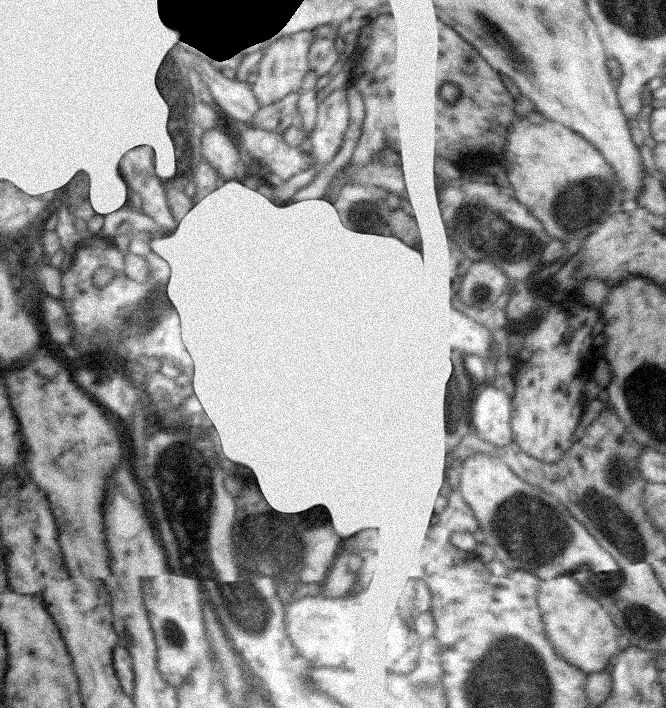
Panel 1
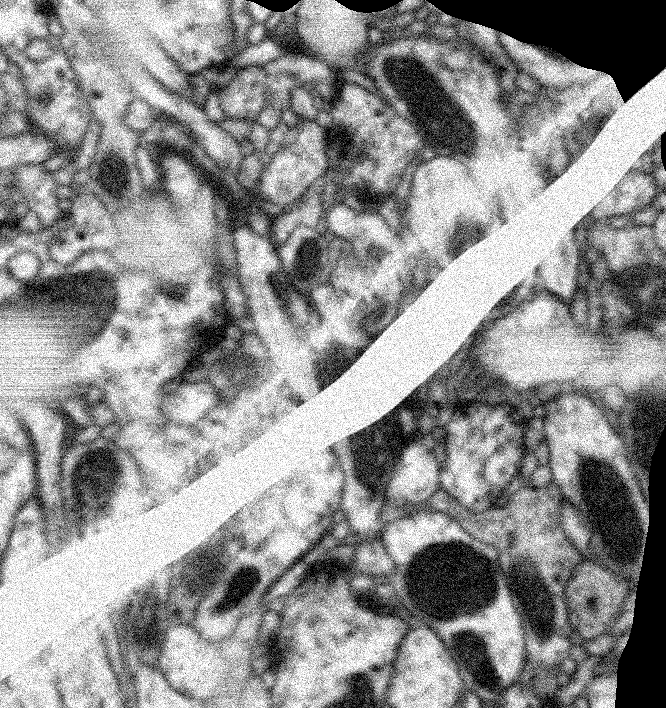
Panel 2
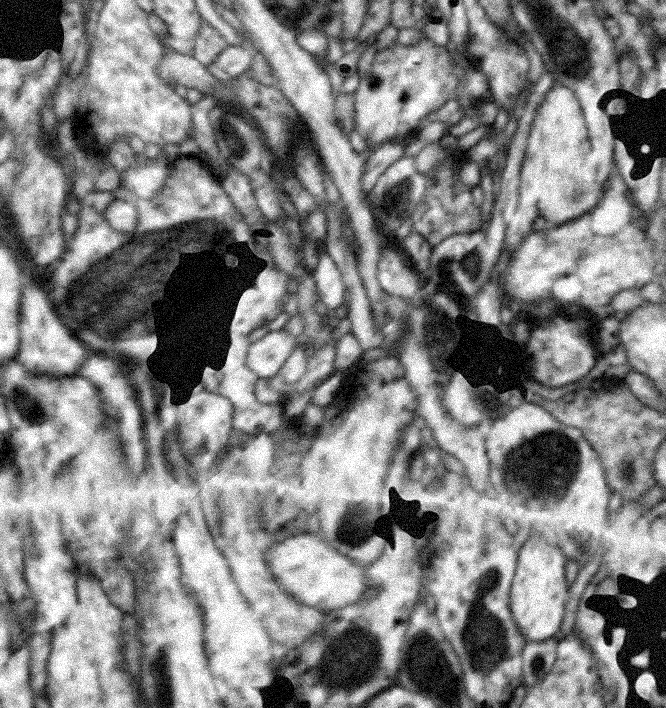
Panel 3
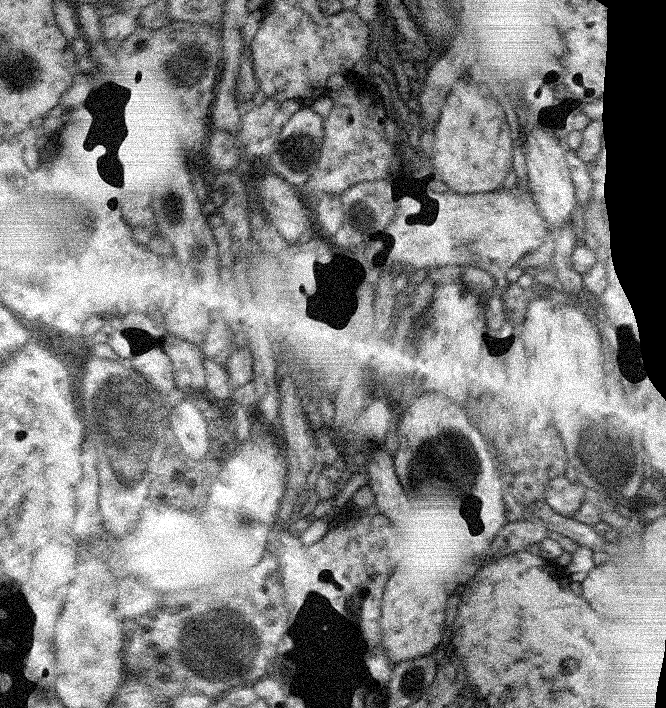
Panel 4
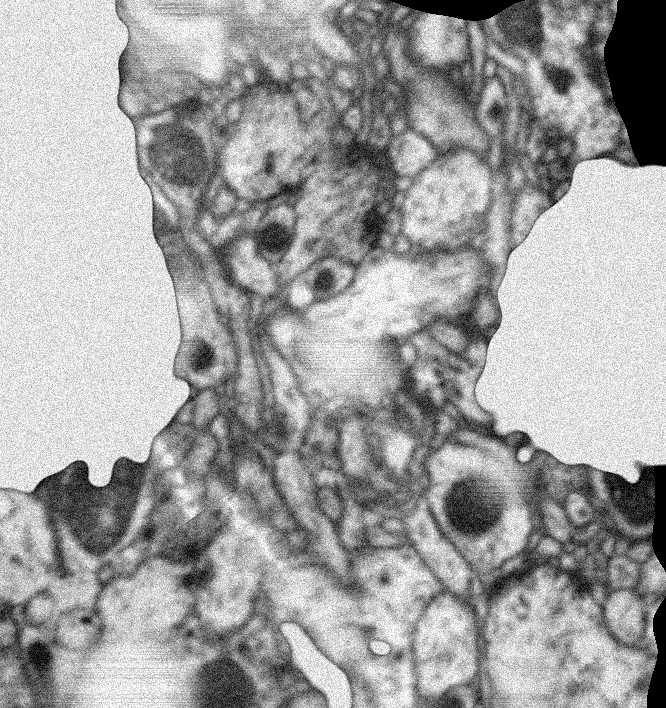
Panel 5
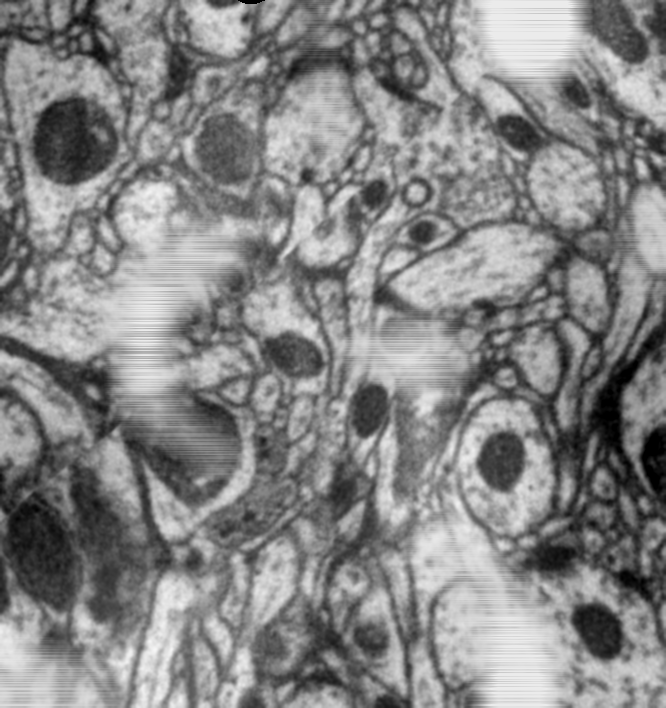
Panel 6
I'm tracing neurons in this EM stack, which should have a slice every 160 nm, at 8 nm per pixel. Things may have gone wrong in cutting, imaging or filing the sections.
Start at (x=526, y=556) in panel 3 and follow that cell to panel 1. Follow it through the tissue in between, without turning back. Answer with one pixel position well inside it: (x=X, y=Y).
(x=579, y=622)

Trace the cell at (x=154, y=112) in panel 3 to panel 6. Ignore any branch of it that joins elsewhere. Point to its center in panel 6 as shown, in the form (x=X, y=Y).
(x=68, y=112)

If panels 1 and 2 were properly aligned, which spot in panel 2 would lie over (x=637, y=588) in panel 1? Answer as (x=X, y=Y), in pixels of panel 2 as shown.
(x=503, y=657)

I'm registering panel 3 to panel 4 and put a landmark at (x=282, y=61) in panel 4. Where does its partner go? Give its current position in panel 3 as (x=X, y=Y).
(x=373, y=121)

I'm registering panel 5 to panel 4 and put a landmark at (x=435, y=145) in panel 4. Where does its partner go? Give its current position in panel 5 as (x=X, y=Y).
(x=407, y=200)

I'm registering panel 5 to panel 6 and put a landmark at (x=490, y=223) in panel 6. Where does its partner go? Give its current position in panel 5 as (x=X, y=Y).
(x=365, y=268)

